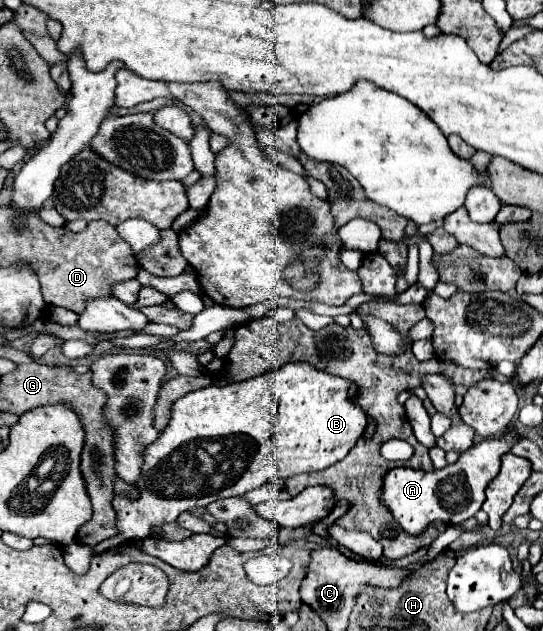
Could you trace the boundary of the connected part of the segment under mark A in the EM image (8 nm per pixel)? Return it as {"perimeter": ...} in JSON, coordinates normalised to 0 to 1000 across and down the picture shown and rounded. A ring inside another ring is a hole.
{"perimeter":[[[930,685],[919,694],[875,704],[867,713],[845,723],[838,735],[797,748],[731,739],[705,754],[702,799],[753,849],[772,849],[805,824],[816,830],[849,830],[886,808],[886,799],[893,796],[893,773],[915,754],[923,723],[937,716],[945,697],[952,697],[952,688]]]}

